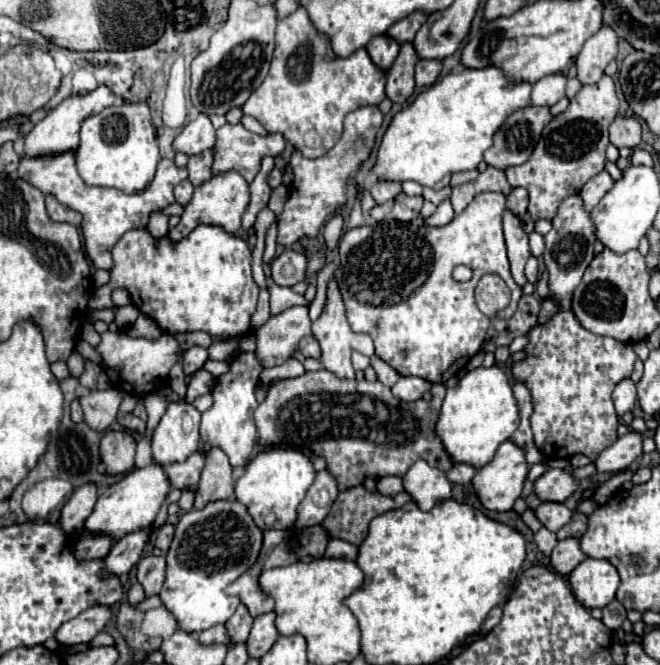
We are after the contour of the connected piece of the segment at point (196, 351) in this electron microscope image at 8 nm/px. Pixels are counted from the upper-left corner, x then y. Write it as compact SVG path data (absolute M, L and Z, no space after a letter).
M199 346L189 348L185 352L185 374L187 376L195 374L205 364L205 360L207 360L207 350L205 348L199 348Z

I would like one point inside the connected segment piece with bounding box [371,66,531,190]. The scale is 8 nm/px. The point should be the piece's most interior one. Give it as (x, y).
(446, 129)

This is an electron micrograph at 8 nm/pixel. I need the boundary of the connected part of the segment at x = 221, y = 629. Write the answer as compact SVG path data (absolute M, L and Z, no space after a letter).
M217 624L217 626L209 628L209 630L199 632L197 638L199 638L199 642L203 642L203 644L225 644L225 642L229 642L229 638L227 638L227 634L225 634L225 626L221 626L221 624Z

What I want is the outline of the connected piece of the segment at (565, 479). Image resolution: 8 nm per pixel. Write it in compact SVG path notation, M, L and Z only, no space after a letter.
M549 468L541 478L535 480L533 492L541 502L565 502L577 490L577 482L569 470Z

